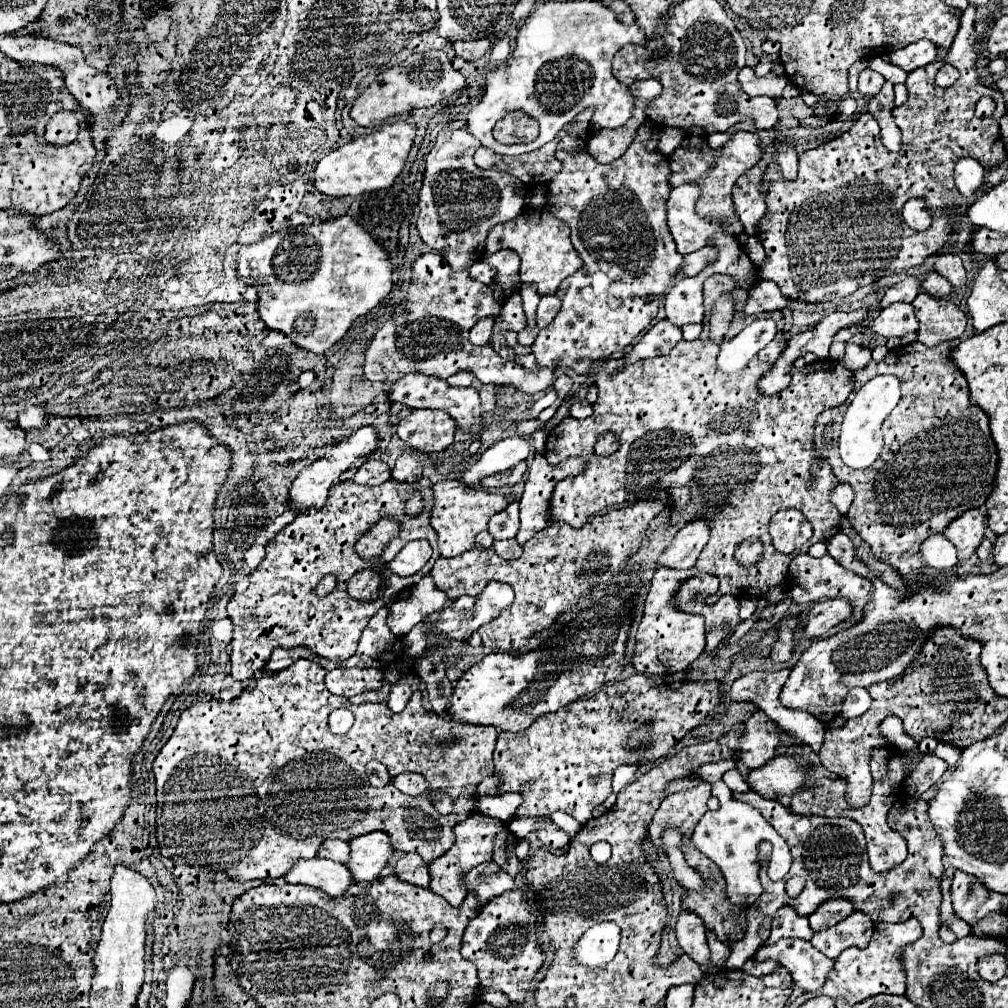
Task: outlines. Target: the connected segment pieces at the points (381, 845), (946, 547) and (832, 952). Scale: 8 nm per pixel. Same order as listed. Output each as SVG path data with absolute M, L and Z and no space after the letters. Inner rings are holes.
M374 831L350 841L350 859L344 865L352 873L352 881L374 881L390 855L390 839L382 831Z
M944 535L928 537L928 541L922 545L922 555L924 555L924 561L938 571L950 569L958 563L956 549L954 545L950 545L950 541L946 541Z
M854 911L842 923L834 925L826 931L814 933L810 943L820 953L824 953L828 959L836 959L848 947L866 949L866 945L870 943L872 933L874 933L874 925L872 925L870 917L866 917L866 913Z

